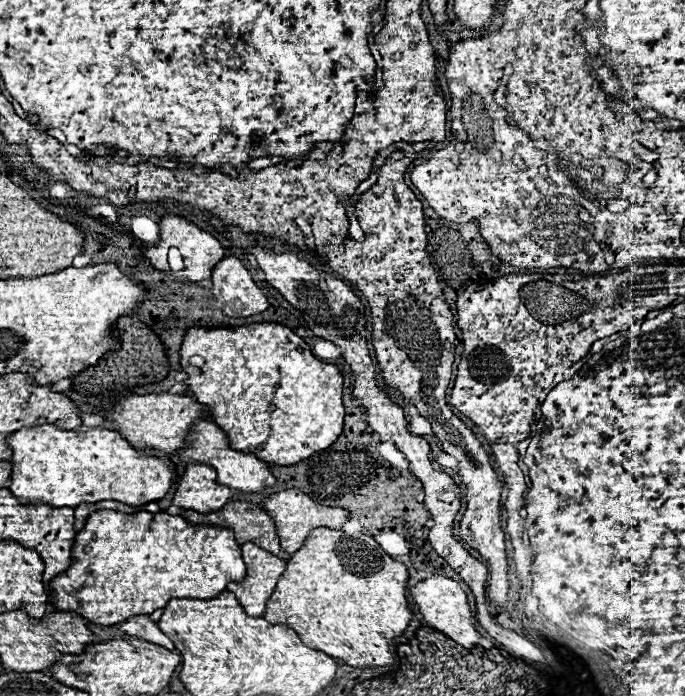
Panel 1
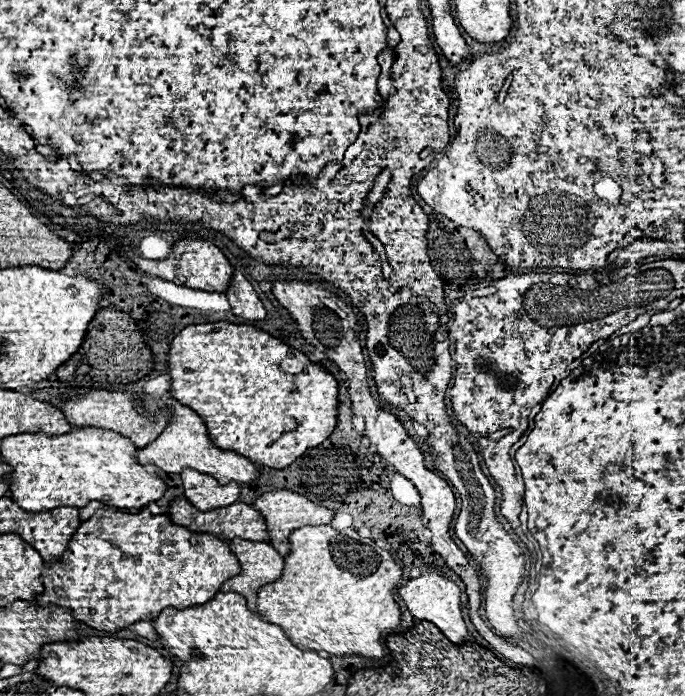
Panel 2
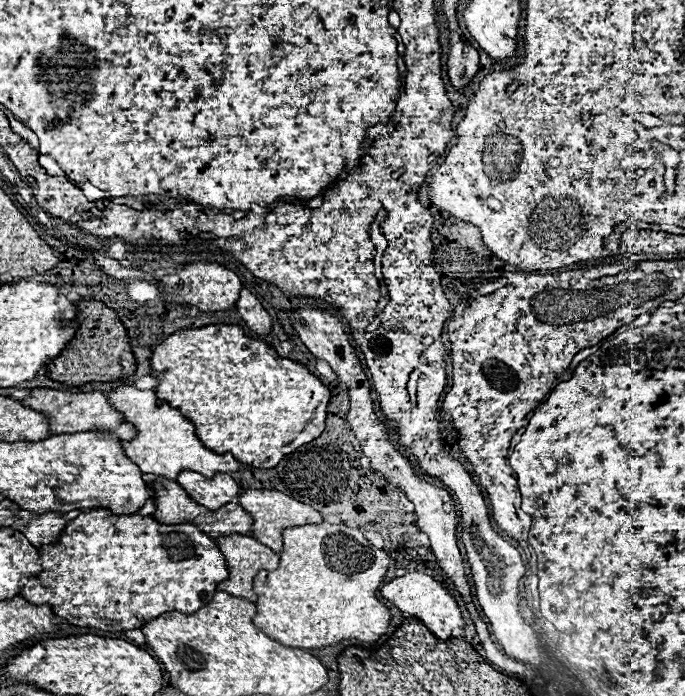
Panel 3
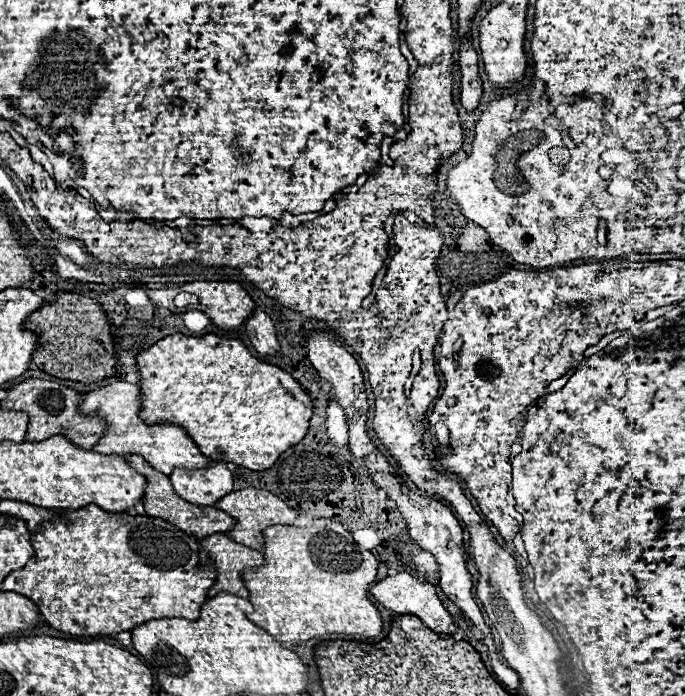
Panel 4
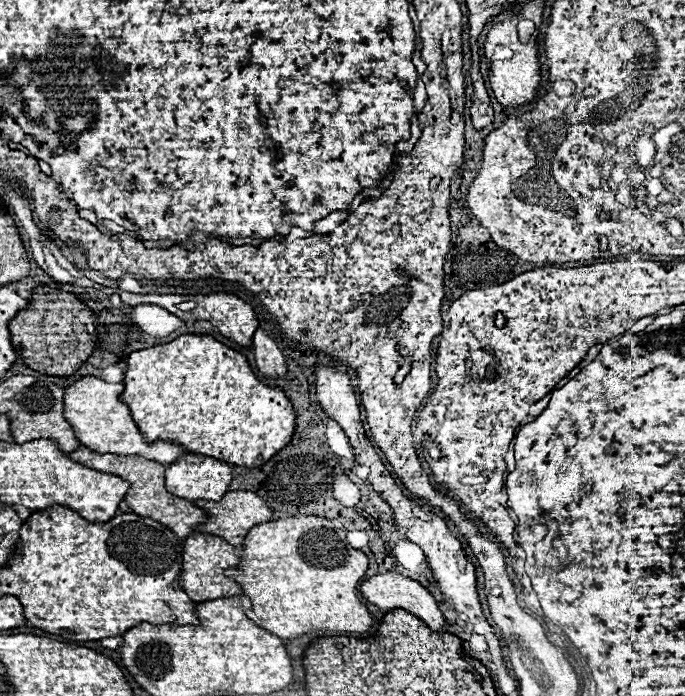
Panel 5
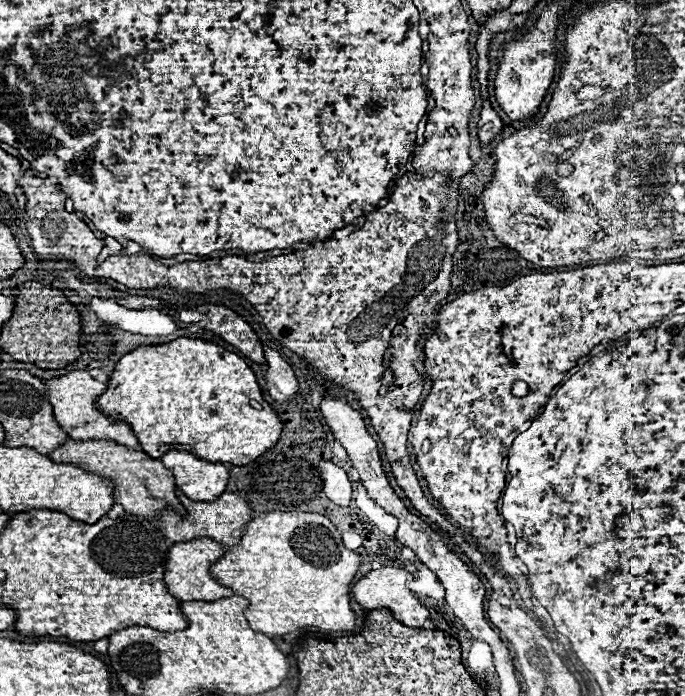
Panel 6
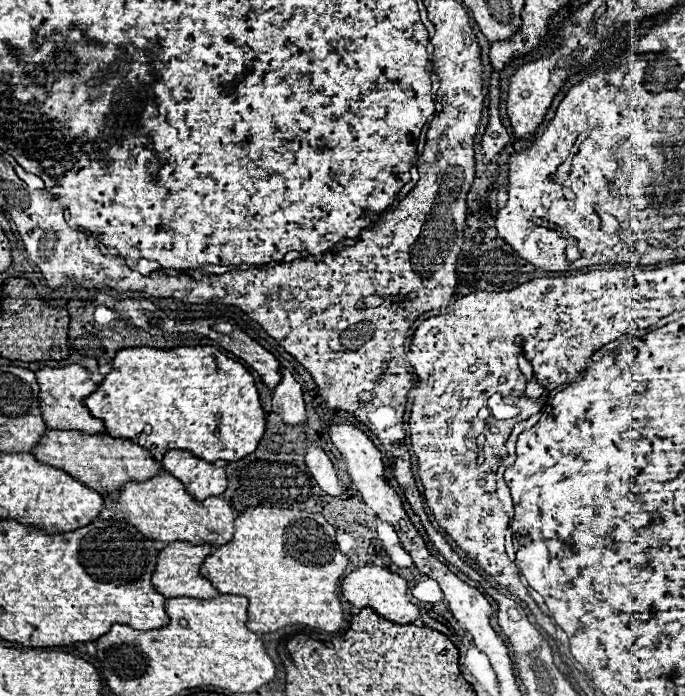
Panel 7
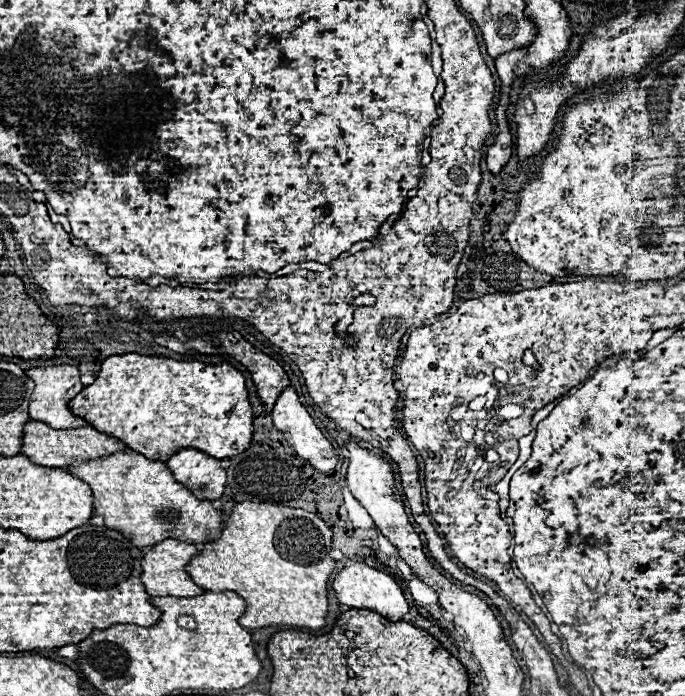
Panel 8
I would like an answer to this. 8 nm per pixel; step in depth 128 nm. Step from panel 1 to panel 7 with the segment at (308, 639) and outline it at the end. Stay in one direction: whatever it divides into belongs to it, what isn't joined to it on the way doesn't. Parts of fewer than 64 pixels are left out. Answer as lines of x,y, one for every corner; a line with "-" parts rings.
246,508
234,522
234,538
228,544
216,546
200,566
200,574
212,582
222,594
238,594
250,600
248,628
256,634
276,632
292,624
312,626
324,632
338,632
344,626
338,586
342,582
348,558
336,546
336,530
322,514
286,508

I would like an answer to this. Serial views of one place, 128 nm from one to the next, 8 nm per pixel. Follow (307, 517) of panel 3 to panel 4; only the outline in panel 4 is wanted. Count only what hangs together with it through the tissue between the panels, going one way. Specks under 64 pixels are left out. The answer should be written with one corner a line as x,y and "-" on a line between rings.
244,488
244,490
236,490
236,492
230,492
226,494
218,504
214,504
214,508
218,510
224,510
228,512
236,524
224,532
228,538
236,540
238,544
244,544
248,548
254,548
254,550
260,550
264,540
262,540
262,530
268,528
268,526
274,526
274,524
294,524
296,518
298,518
298,512
288,508
282,500
278,500
272,492
268,490
258,490
258,488

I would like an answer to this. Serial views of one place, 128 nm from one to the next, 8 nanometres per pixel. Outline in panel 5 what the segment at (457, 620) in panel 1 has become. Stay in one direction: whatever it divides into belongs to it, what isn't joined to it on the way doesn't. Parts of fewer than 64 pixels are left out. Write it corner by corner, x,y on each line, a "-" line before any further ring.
378,572
362,582
360,594
382,610
406,610
426,622
432,630
440,630
444,616
436,606
432,594
416,580
400,572

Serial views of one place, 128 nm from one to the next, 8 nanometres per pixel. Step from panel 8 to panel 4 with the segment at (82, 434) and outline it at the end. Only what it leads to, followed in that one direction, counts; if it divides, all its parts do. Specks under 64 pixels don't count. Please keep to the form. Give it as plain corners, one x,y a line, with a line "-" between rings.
122,456
122,460
126,460
138,474
142,474
146,478
146,492
144,492
144,508
146,508
146,514
150,514
152,518
160,518
160,520
166,520
170,524
174,524
178,530
186,532
188,536
196,536
198,540
200,538
206,538
208,534
216,534
216,532
226,532
230,530
230,526
234,526
234,520
232,516
228,516
226,512
222,510
216,510
212,506
196,506
196,504
190,504
182,498
178,498
178,494
172,490
172,484
168,480
168,476
162,476
162,472
154,470
142,456

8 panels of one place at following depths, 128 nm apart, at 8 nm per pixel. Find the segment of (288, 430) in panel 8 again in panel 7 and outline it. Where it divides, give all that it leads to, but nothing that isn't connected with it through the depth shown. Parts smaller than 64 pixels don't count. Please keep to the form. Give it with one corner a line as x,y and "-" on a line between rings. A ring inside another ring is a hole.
282,368
282,382
272,394
272,412
282,416
284,424
304,426
306,424
306,406
302,400
302,388
294,376
-
310,442
310,446
306,448
306,466
308,466
308,472
316,478
318,486
326,494
330,494
330,496
342,494
342,486
338,482
332,460
326,456
326,452
316,442

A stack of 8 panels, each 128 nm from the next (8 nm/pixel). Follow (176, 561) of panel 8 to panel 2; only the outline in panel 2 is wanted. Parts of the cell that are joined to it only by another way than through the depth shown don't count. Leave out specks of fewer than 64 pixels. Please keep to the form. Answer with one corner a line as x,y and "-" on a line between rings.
232,538
228,542
232,554
240,560
242,572
222,584
222,592
242,594
250,610
256,610
256,594
262,584
270,584
282,576
284,558
266,542
250,542

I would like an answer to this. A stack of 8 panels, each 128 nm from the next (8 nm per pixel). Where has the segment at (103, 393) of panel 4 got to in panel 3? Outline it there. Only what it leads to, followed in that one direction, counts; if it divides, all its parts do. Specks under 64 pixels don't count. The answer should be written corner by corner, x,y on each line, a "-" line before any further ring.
118,386
104,392
108,402
124,414
124,420
136,428
136,436
132,440
124,440
120,446
126,452
126,456
140,466
142,472
176,478
182,470
194,470
202,476
214,476
216,472
238,472
242,468
240,462
236,462
230,454
216,454
208,450
200,438
196,436
194,424
186,420
176,408
170,408
168,404
158,406
154,390
138,390
136,386

